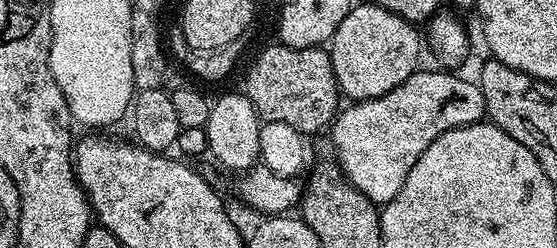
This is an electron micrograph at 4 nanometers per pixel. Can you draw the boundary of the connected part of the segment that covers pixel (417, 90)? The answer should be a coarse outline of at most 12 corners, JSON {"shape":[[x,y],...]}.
{"shape":[[412,72],[342,107],[335,159],[368,200],[403,190],[419,154],[486,119],[480,83]]}

